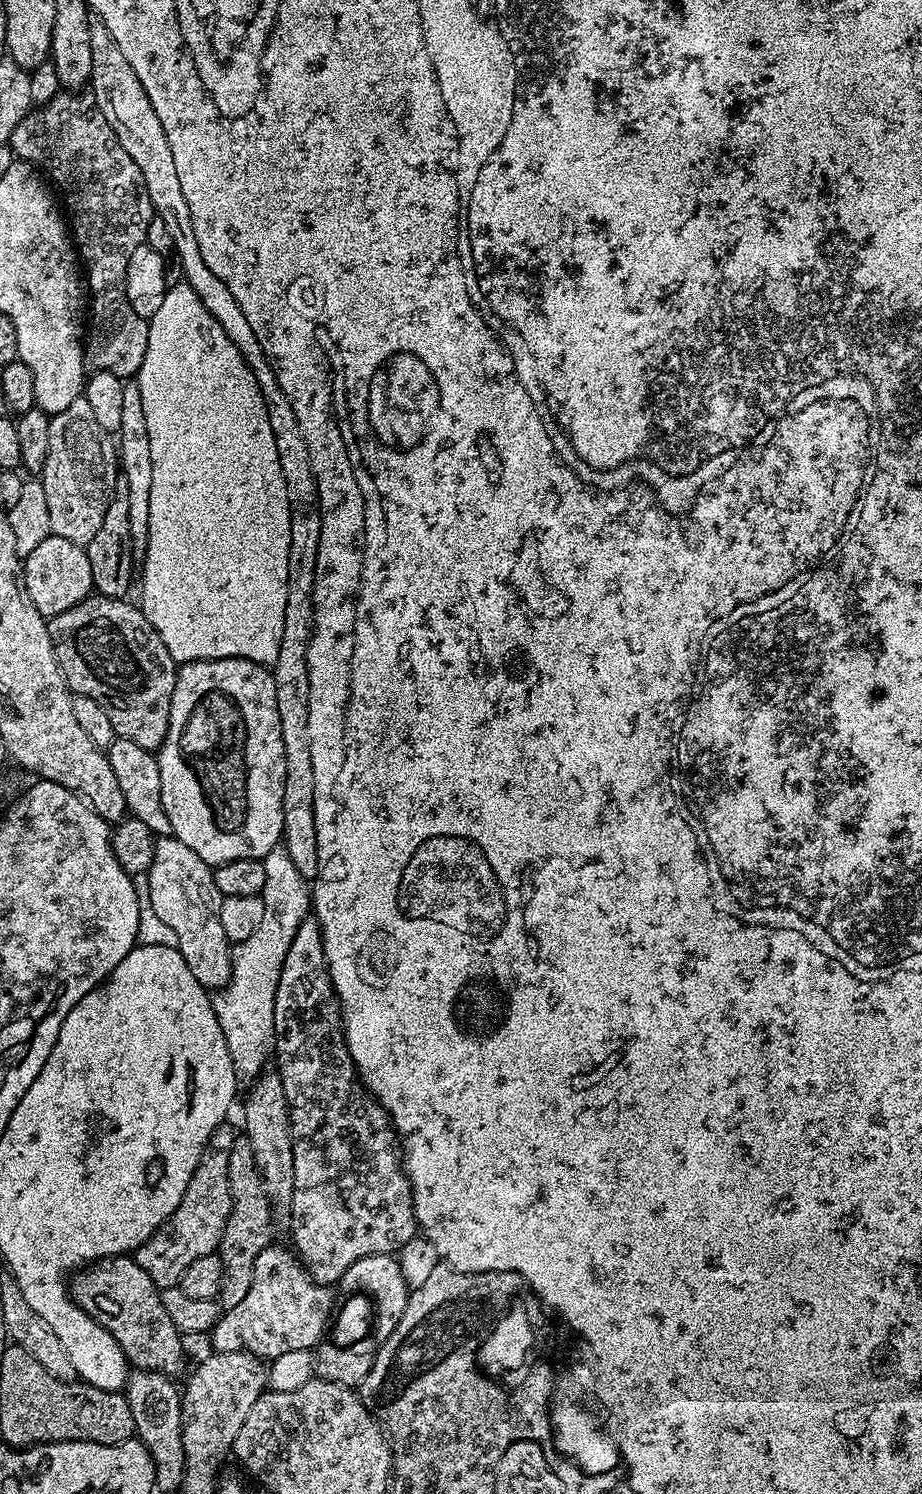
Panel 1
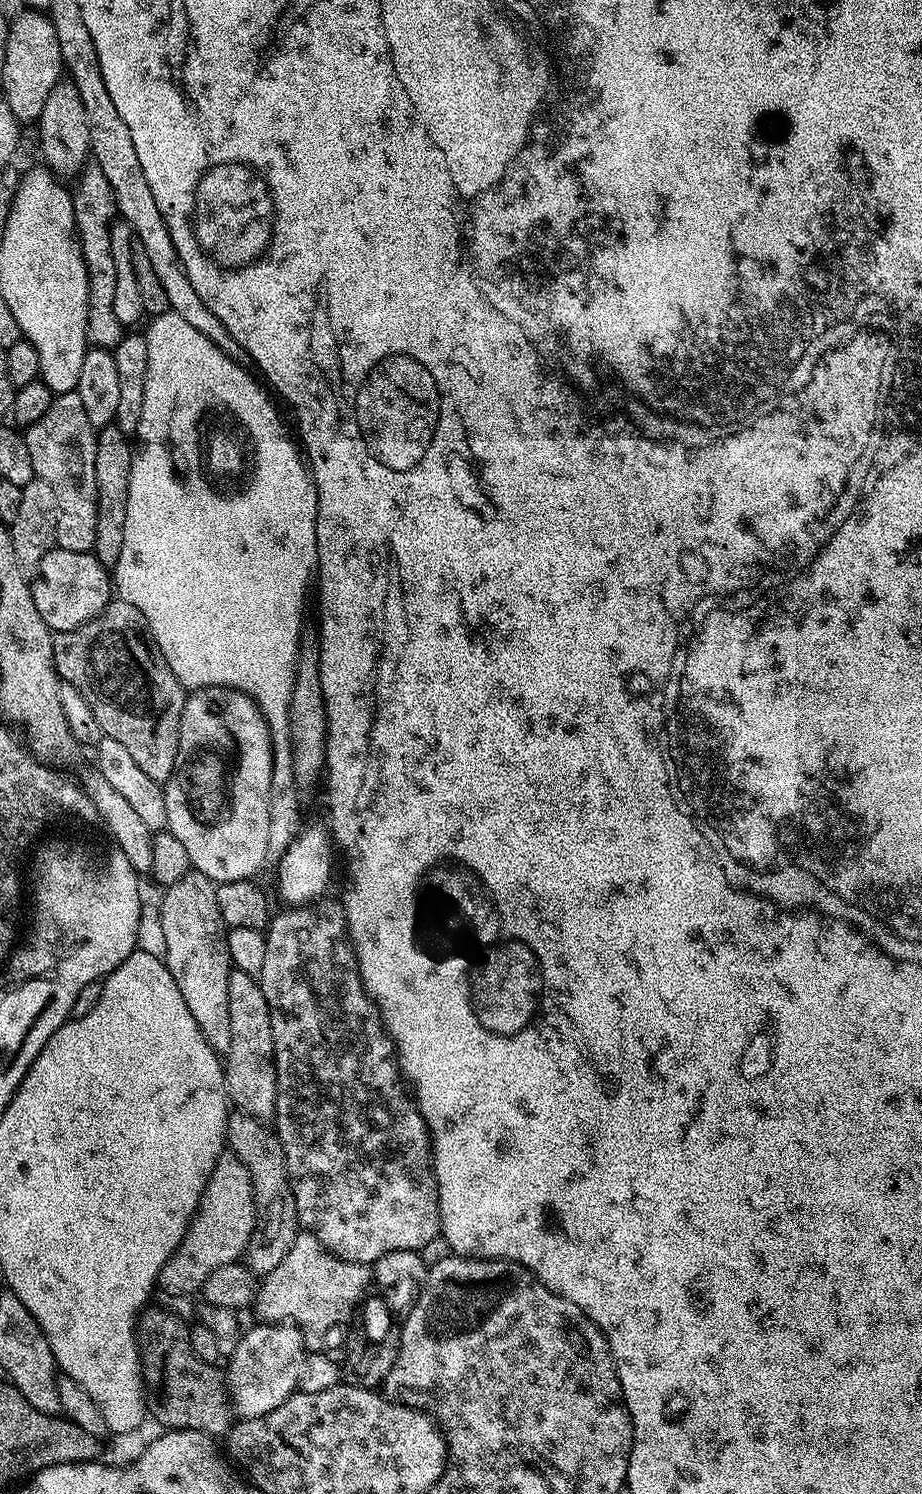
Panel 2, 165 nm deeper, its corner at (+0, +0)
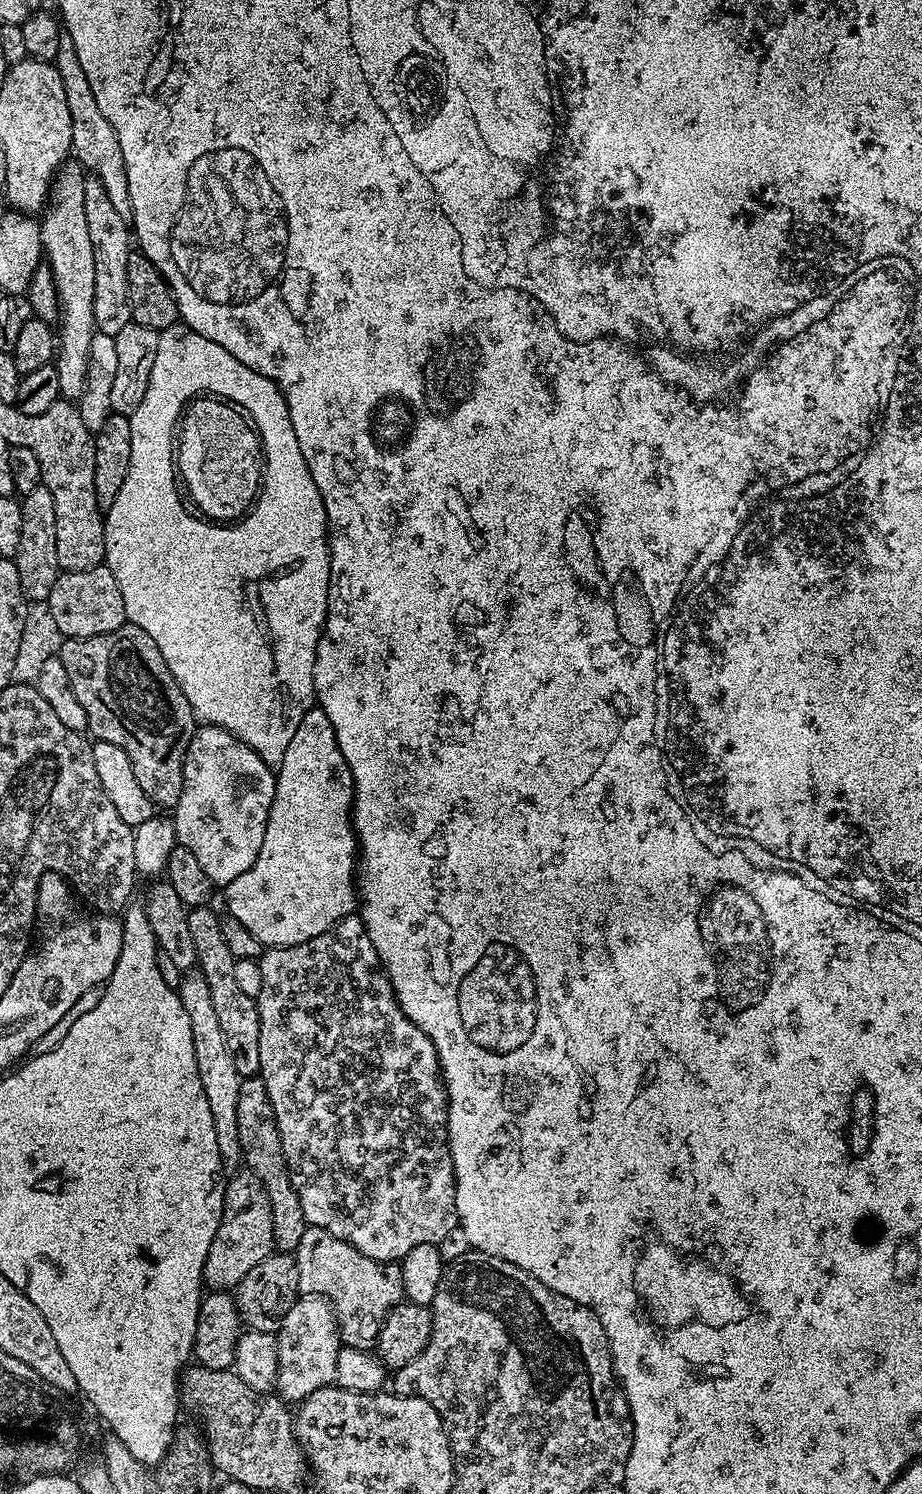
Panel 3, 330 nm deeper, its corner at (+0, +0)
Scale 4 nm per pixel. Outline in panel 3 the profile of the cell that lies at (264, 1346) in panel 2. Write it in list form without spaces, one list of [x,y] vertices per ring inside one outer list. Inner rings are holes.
[[[301,1295],[290,1306],[278,1333],[278,1374],[275,1391],[285,1401],[305,1400],[314,1390],[331,1385],[336,1379],[341,1350],[340,1323],[331,1304],[320,1296]]]

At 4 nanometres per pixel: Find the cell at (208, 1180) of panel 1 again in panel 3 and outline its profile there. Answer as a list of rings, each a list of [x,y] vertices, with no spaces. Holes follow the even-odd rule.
[[[251,1170],[237,1171],[236,1177],[229,1179],[224,1185],[224,1213],[218,1226],[218,1234],[214,1234],[214,1242],[210,1242],[210,1254],[206,1254],[204,1263],[204,1283],[212,1290],[232,1290],[236,1285],[274,1251],[274,1218],[270,1212],[270,1198],[266,1194],[266,1186]]]

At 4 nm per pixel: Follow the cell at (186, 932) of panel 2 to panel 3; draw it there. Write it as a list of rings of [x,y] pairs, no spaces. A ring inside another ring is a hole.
[[[189,971],[181,979],[178,991],[182,1006],[186,1006],[186,1015],[190,1017],[190,1034],[194,1034],[198,1078],[202,1078],[202,1090],[206,1090],[206,1103],[210,1105],[210,1114],[214,1118],[218,1154],[225,1169],[232,1170],[242,1160],[242,1146],[238,1142],[238,1086],[242,1078],[234,1066],[234,1058],[230,1058],[230,1050],[226,1046],[226,1037],[222,1035],[222,1025],[218,1022],[218,1013],[214,1011],[214,1001],[210,998],[210,986],[206,984],[206,978],[199,971]]]

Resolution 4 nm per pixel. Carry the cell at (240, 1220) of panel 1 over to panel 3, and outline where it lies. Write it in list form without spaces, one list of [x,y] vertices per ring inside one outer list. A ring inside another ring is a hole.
[[[259,1075],[243,1077],[238,1086],[238,1142],[242,1146],[243,1163],[260,1179],[262,1186],[266,1186],[274,1218],[275,1251],[295,1253],[298,1242],[302,1242],[302,1234],[310,1226],[302,1214],[302,1202],[298,1202],[298,1194],[290,1182],[274,1106],[270,1106],[270,1094],[266,1094],[266,1086]]]

